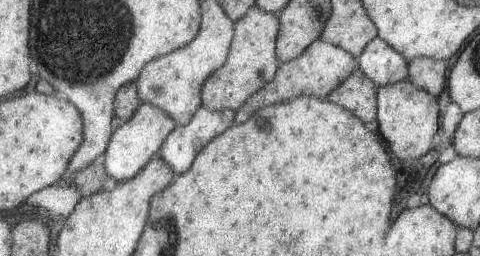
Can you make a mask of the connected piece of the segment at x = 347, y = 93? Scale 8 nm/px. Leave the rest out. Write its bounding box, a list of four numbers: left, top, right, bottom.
[327,68,375,122]

